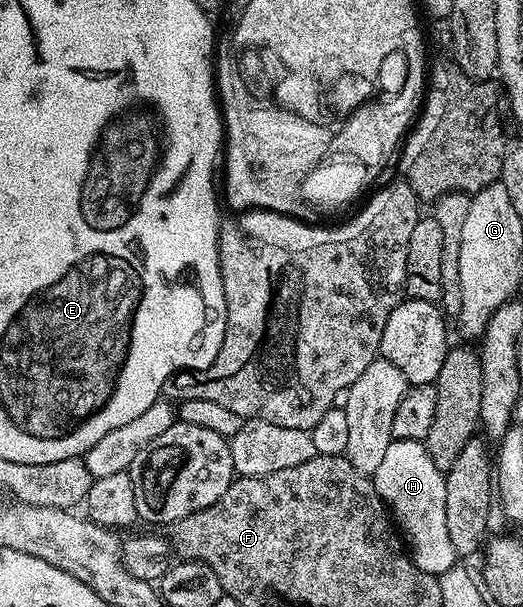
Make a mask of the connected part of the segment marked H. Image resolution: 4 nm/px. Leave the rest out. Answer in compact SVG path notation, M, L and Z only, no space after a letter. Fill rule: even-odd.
M390 442L379 468L375 468L371 477L379 496L391 511L391 517L407 543L408 553L419 570L440 577L440 574L458 565L459 556L447 532L445 474L435 464L435 460L431 460L424 442Z

